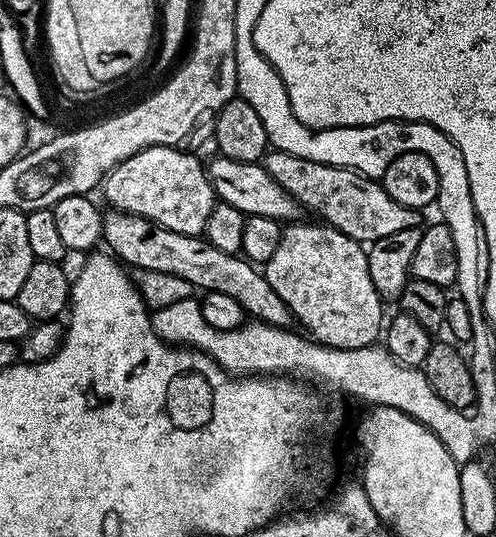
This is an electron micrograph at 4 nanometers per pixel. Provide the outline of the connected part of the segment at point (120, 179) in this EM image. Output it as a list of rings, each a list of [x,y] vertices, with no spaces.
[[[151,146],[126,161],[120,162],[104,177],[102,191],[104,198],[113,207],[125,210],[128,214],[137,214],[139,218],[146,218],[149,222],[170,228],[170,232],[178,232],[186,236],[203,235],[206,220],[210,220],[210,212],[218,201],[218,195],[208,179],[209,171],[192,154],[187,154],[187,149],[174,146]]]

